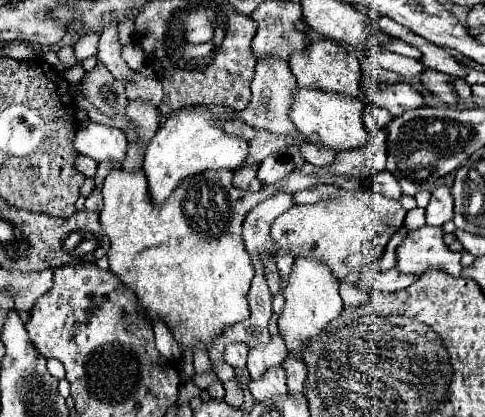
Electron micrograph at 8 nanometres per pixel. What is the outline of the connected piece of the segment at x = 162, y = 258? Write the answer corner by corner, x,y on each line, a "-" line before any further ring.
375,132
371,134
369,142
359,150
347,150
339,152
337,160
329,168
315,168
311,164
305,164
303,168
291,172
287,178
273,186
263,186
259,192
247,192
237,190
231,182
233,172
229,170
207,170
201,174
195,174
191,178
185,178
177,184
177,188
171,192
171,196
155,204
149,198
147,190
147,176
143,174
143,168
135,172
127,172
121,168
113,168
109,176
103,180
103,208
99,212
103,232
109,236
111,248
107,252
111,272
119,276
119,280
131,288
137,294
137,300
141,304
141,310
149,320
163,318
165,324
171,328
173,336
181,344
181,348
195,348
199,342
209,348
211,340
221,334
225,326
233,326
237,322
243,322
249,318
249,304
247,304
247,292
253,280
253,266
251,258
243,246
241,228
247,218
247,214
263,200
277,192
289,192
295,194
303,188
325,184
331,176
345,176
345,178
365,178
373,172
379,172
385,168
387,158
387,146
385,146
385,134

